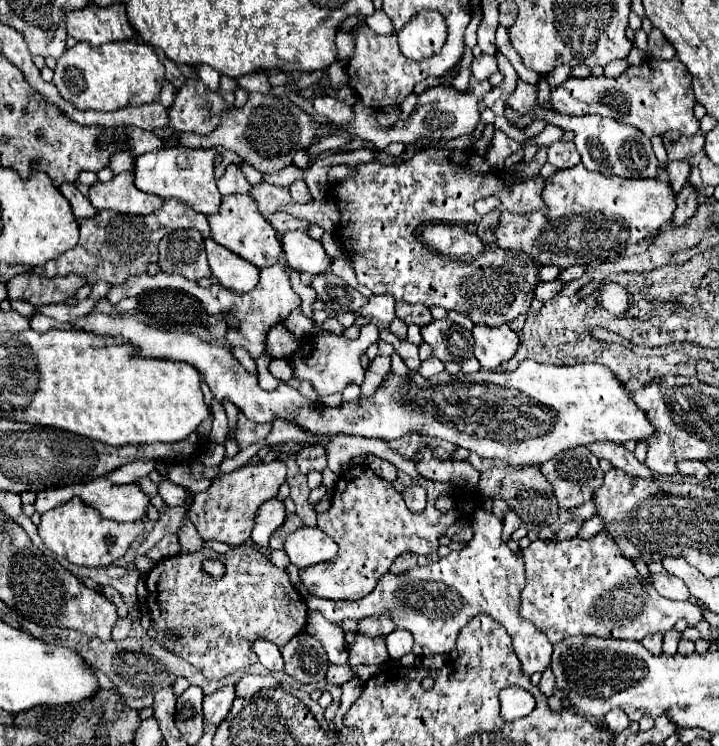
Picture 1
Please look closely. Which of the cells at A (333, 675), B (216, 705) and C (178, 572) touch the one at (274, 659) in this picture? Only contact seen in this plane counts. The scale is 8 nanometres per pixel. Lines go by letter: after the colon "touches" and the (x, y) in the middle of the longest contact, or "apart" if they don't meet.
A: apart
B: apart
C: touches (264, 639)

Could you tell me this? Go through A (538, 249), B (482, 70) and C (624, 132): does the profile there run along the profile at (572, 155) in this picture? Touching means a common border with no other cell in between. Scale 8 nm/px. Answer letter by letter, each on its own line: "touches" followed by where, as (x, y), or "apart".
A: touches (569, 167)
B: apart
C: touches (577, 150)

